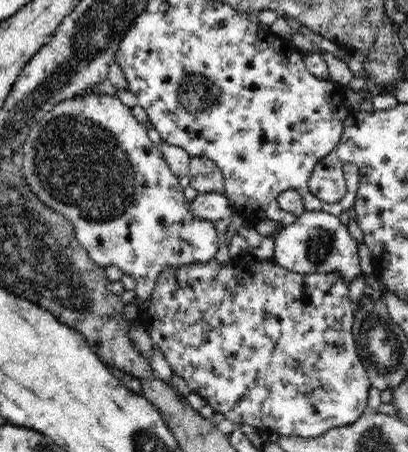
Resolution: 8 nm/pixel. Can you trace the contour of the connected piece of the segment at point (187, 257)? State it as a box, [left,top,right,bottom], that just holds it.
[20,92,221,299]

